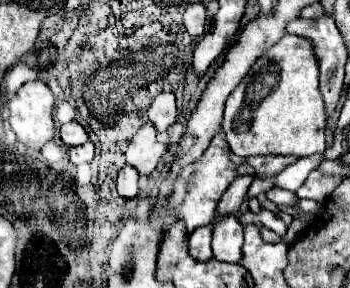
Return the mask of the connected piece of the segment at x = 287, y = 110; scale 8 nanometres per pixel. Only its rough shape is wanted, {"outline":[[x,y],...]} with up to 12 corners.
{"outline":[[284,34],[228,96],[242,158],[324,154],[310,40]]}

